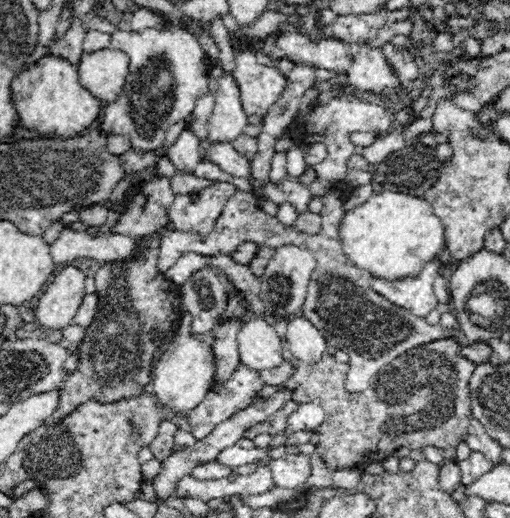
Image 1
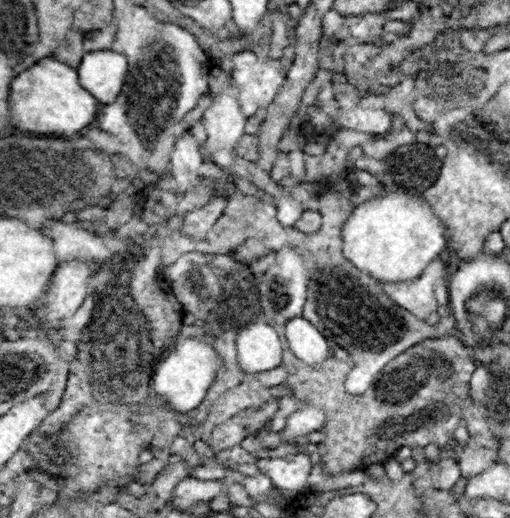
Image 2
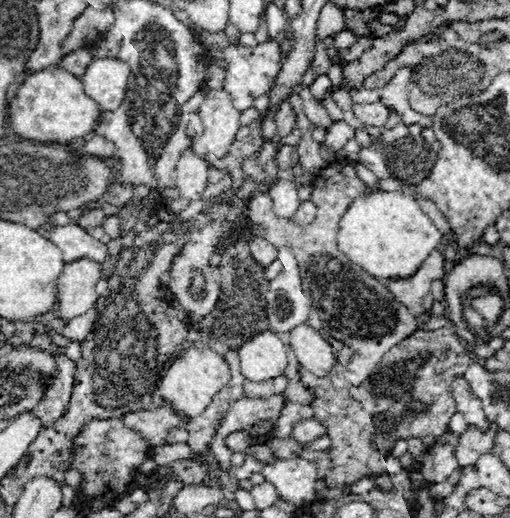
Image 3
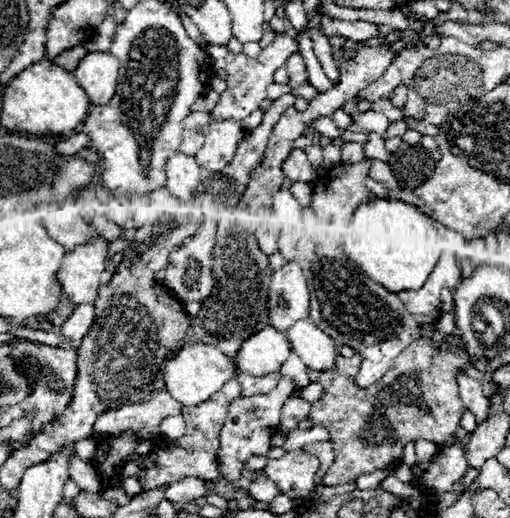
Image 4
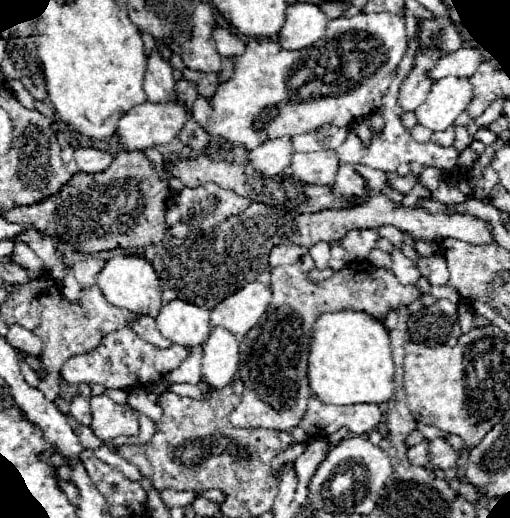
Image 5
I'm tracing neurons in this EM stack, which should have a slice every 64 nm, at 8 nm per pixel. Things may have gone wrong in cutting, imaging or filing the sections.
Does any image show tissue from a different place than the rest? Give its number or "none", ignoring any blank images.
none

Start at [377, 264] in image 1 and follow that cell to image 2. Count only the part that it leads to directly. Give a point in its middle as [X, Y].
[392, 238]

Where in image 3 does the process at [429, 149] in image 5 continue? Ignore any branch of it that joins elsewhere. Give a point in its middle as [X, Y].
[249, 71]

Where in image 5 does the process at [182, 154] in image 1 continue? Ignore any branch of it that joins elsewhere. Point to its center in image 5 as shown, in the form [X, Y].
[271, 158]

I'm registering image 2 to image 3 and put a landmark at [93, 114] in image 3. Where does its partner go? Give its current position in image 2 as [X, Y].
[88, 107]

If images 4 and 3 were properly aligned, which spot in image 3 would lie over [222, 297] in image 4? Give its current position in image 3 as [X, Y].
[223, 304]

